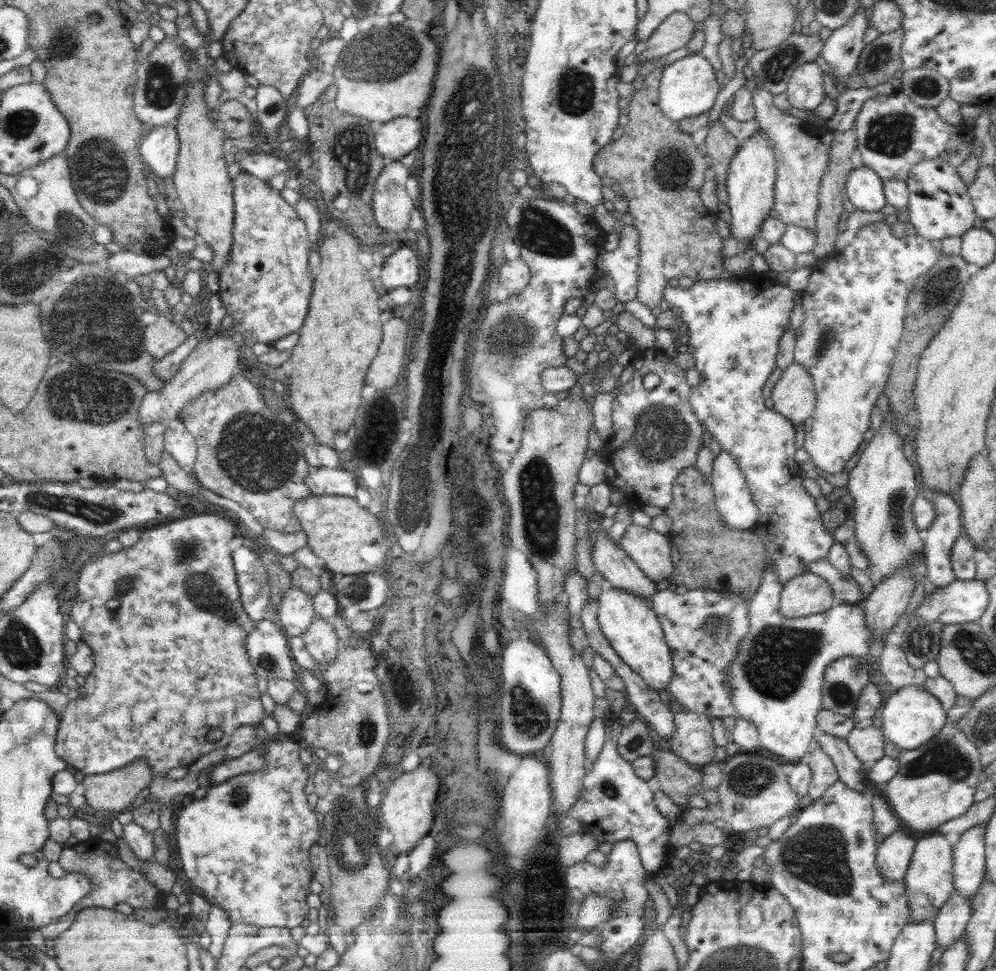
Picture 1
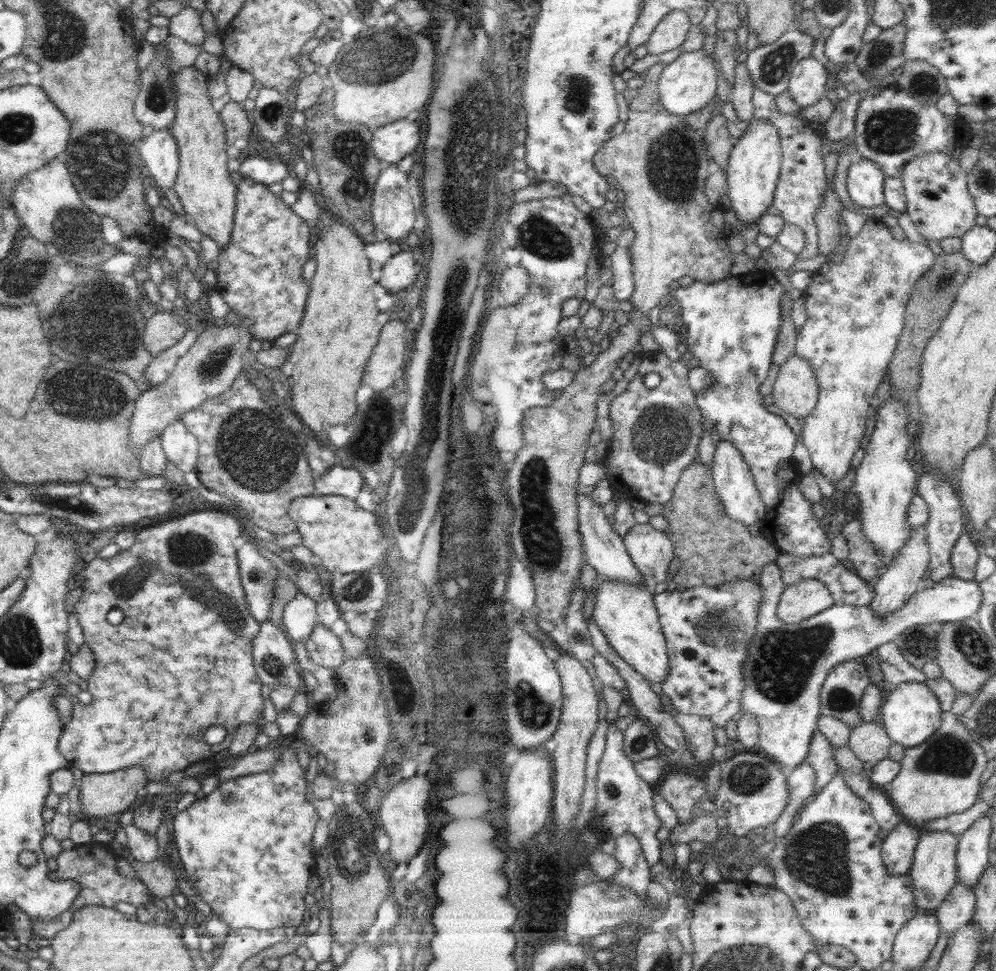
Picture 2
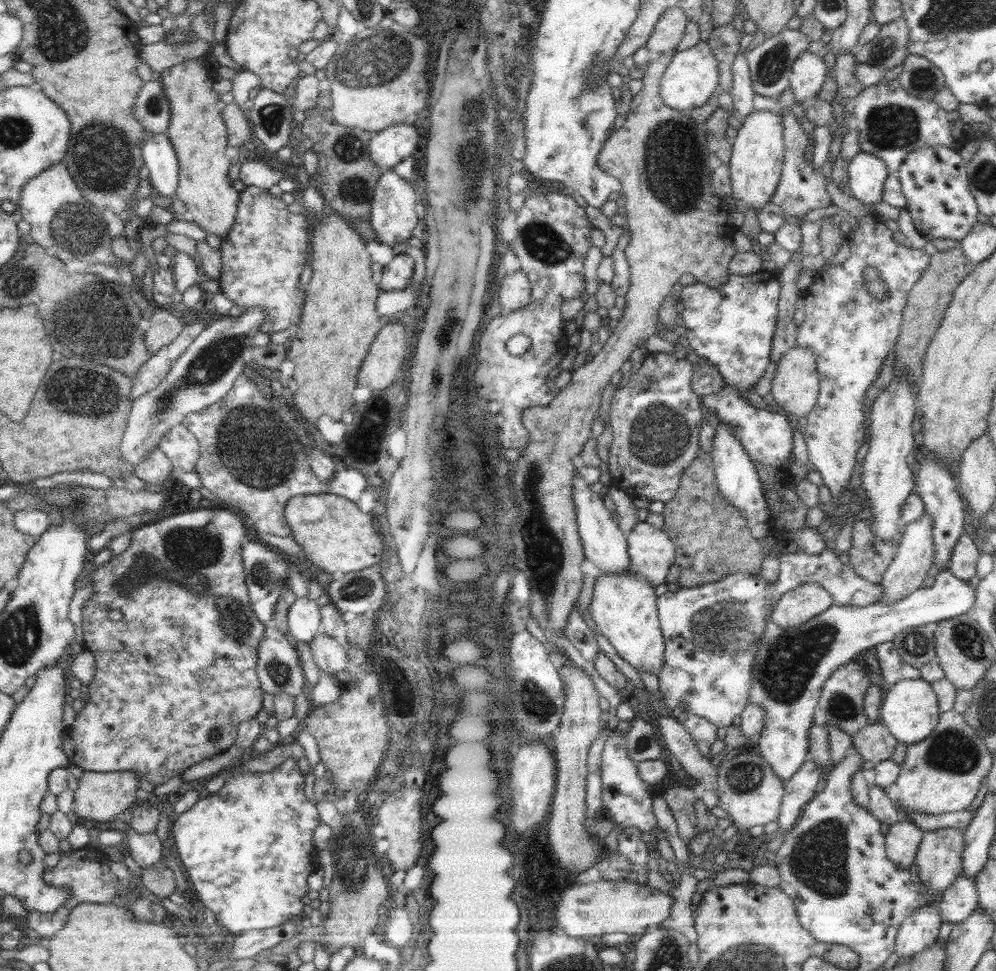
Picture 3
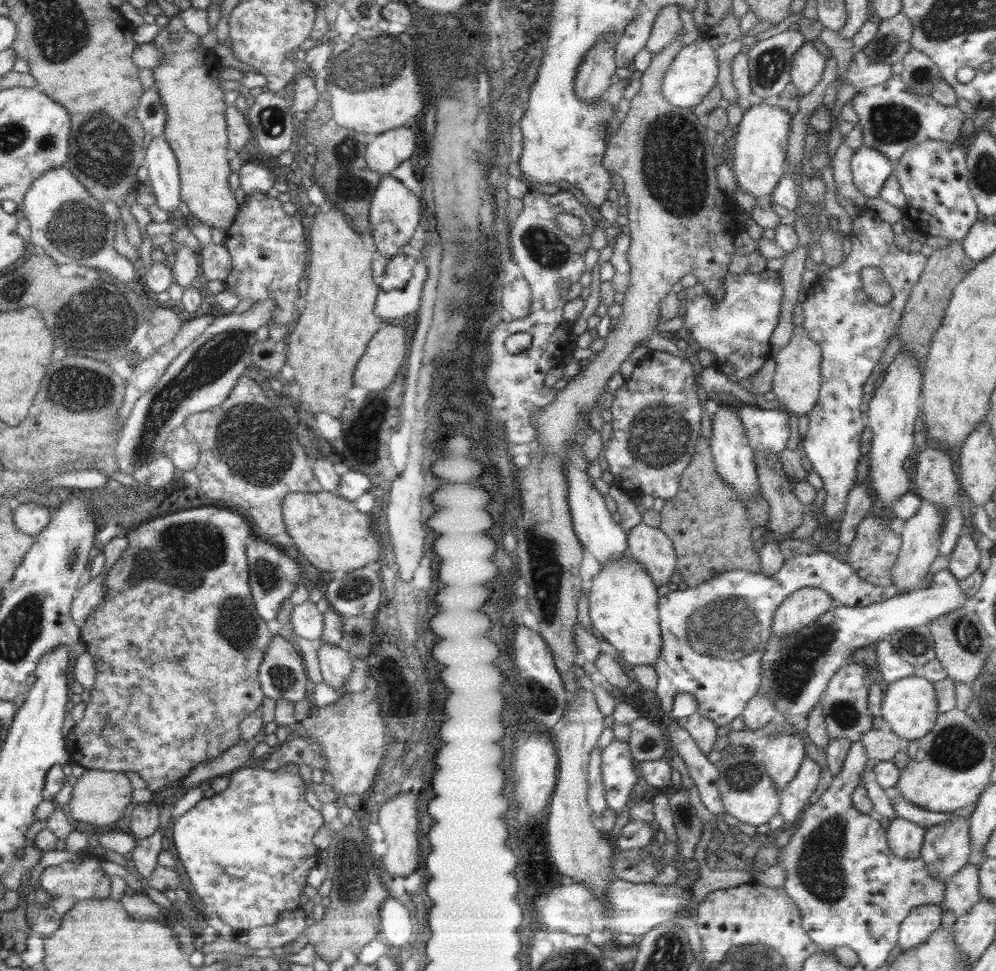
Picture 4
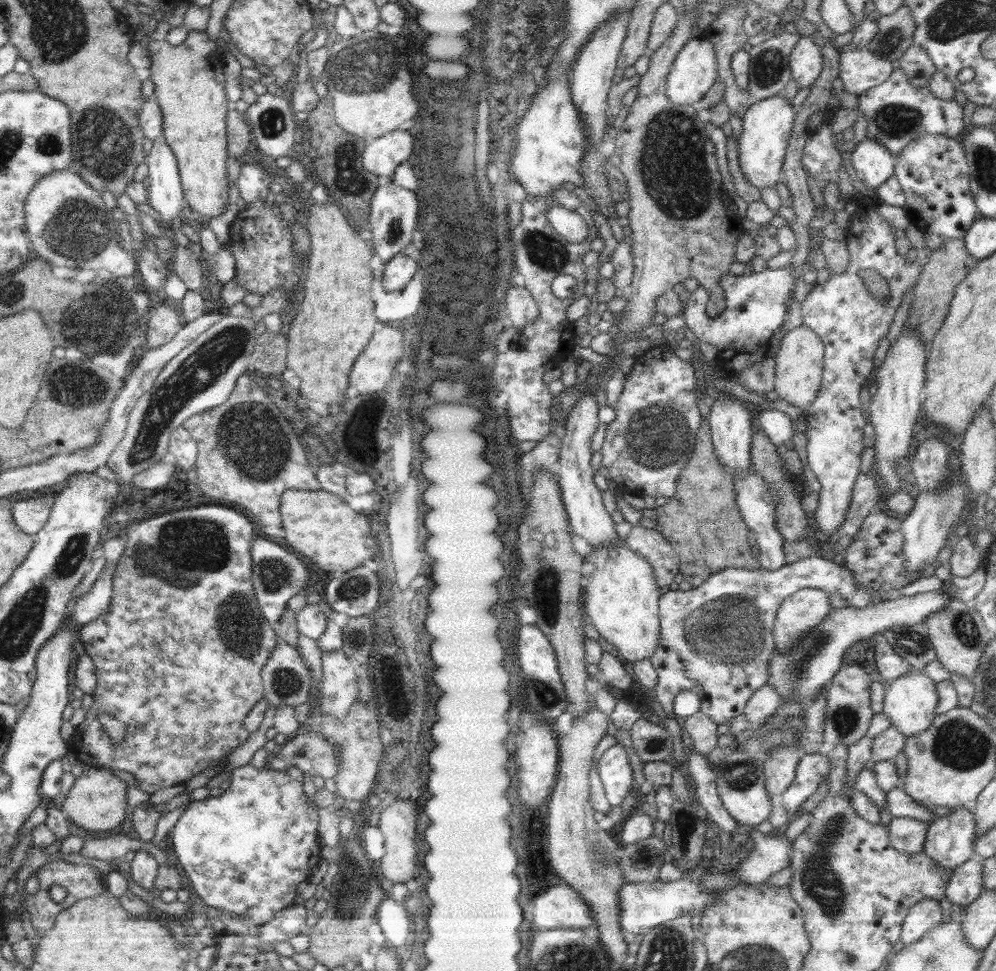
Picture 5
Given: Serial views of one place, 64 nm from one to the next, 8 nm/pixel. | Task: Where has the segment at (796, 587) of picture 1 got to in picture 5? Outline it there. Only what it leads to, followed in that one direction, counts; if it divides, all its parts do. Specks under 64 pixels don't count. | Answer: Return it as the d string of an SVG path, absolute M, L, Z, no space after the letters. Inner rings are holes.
M803 588L783 600L773 628L776 651L788 651L800 637L833 612L829 593Z

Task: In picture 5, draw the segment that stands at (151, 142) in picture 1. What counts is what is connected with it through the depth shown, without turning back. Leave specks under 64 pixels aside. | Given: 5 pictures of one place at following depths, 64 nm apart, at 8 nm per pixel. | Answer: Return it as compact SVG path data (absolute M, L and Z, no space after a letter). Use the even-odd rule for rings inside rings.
M163 134L158 135L158 138L154 140L154 146L150 148L148 156L145 158L145 163L148 165L149 170L146 181L146 189L148 191L146 203L160 213L160 218L157 220L158 224L164 224L165 227L168 227L170 220L180 214L182 207L187 202L186 198L184 198L176 156L174 156L172 149L165 142Z

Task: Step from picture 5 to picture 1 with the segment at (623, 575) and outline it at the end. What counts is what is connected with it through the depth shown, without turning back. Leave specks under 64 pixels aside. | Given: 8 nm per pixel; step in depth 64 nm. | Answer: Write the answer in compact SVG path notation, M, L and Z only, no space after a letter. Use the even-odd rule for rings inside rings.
M611 586L605 587L604 592L598 596L598 601L600 609L597 619L600 630L608 639L610 646L642 680L645 680L652 690L657 693L663 692L666 698L666 688L674 676L674 665L672 665L670 647L668 647L660 621L653 612L650 602L640 596L628 594L626 590Z

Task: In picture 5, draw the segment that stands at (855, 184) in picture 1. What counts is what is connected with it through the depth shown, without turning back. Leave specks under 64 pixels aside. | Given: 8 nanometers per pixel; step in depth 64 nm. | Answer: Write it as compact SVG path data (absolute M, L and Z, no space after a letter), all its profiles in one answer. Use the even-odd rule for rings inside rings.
M866 138L855 145L852 152L852 168L868 188L877 190L893 175L895 155L890 154L880 142Z

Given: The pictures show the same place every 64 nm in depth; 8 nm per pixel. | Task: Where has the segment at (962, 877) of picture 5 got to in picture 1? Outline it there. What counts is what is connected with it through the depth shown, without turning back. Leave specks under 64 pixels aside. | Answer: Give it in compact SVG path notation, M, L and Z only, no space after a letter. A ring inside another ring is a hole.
M956 890L933 918L936 943L943 951L950 949L963 935L972 915L972 902Z

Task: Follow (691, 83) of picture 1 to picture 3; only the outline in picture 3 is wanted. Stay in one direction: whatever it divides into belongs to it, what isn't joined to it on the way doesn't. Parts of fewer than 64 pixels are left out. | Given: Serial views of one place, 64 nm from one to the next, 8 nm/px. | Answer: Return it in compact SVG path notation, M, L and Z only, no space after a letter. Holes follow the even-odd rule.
M700 41L695 46L676 51L670 64L663 72L660 81L660 96L663 103L678 112L689 112L708 102L708 98L718 90L719 68L706 41Z

